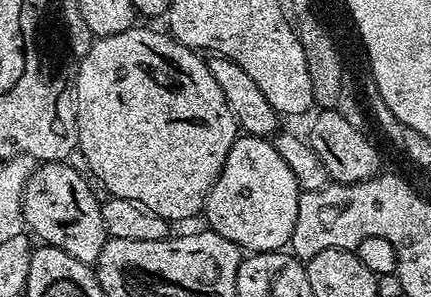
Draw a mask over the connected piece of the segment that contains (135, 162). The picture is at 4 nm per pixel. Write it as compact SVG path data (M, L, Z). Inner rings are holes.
M136 24L125 32L117 32L113 36L95 38L92 41L86 56L80 61L78 73L74 76L75 102L79 105L75 110L74 129L77 131L77 150L80 155L83 153L89 174L91 169L90 177L96 183L99 181L108 190L106 193L110 197L139 202L142 206L157 212L157 216L161 216L168 223L174 224L182 218L193 217L198 210L200 213L206 207L209 192L225 164L225 156L229 156L229 148L233 148L235 143L237 123L235 113L229 108L225 96L221 96L221 88L217 88L217 80L213 80L213 72L209 72L206 61L196 51L182 46L170 33L160 30L146 30L142 24Z

